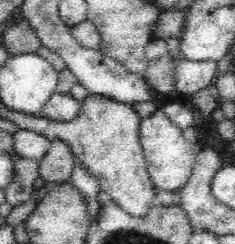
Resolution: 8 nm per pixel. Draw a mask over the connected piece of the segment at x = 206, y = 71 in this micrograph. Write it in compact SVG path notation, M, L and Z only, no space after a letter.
M182 59L175 68L173 90L193 94L214 82L218 74L218 61Z

